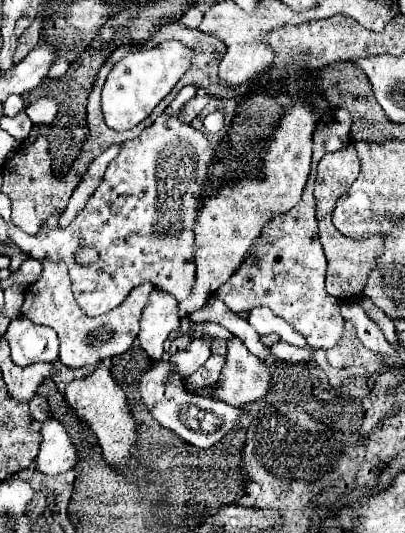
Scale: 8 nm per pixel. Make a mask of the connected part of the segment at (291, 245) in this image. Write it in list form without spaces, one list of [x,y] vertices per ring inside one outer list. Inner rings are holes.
[[[332,109],[318,121],[314,131],[312,169],[300,203],[294,205],[288,213],[280,213],[278,217],[270,219],[268,225],[262,227],[260,235],[250,245],[248,257],[238,269],[238,273],[234,273],[234,277],[230,277],[230,281],[222,285],[222,289],[218,289],[216,293],[216,297],[224,301],[234,313],[250,311],[254,307],[270,307],[278,317],[290,323],[312,349],[334,347],[340,341],[344,327],[344,319],[340,315],[340,301],[324,291],[326,257],[318,241],[313,191],[318,161],[322,159],[322,155],[344,149],[352,143],[350,127],[352,117],[344,109]]]

